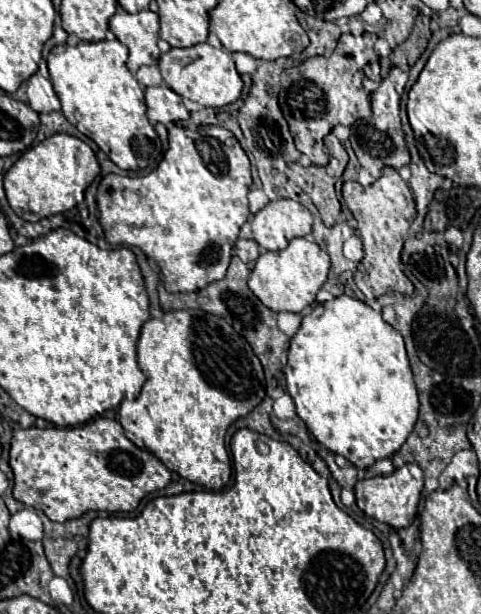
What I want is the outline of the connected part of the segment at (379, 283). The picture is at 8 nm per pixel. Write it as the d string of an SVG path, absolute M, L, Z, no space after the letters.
M384 167L382 169L382 177L376 179L372 185L362 187L358 181L346 181L342 185L342 197L348 205L348 209L352 211L354 219L357 221L357 233L362 239L364 259L361 260L358 270L354 275L354 280L367 299L376 299L386 293L402 293L402 295L412 295L414 287L410 283L410 279L404 275L401 269L401 251L406 239L406 233L410 229L410 223L416 217L416 203L412 197L412 191L408 187L408 183L398 175L396 169L392 167Z

